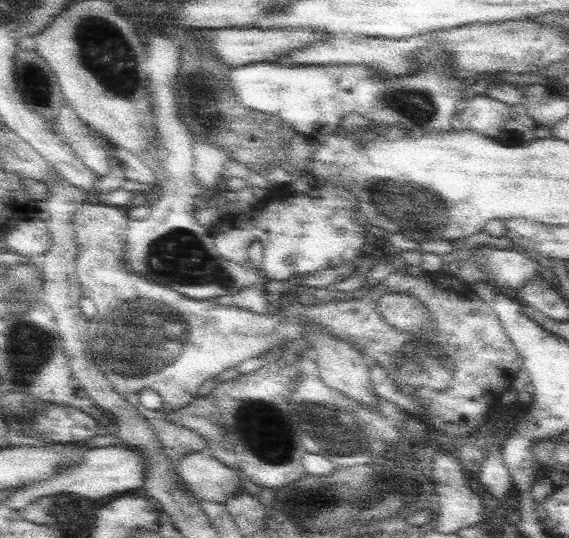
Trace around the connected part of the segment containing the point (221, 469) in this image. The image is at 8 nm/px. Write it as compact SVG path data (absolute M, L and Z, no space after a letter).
M200 451L184 454L179 459L178 465L183 482L195 494L197 499L226 504L226 499L240 489L238 472L226 466L224 462L221 462L213 455L204 456Z

